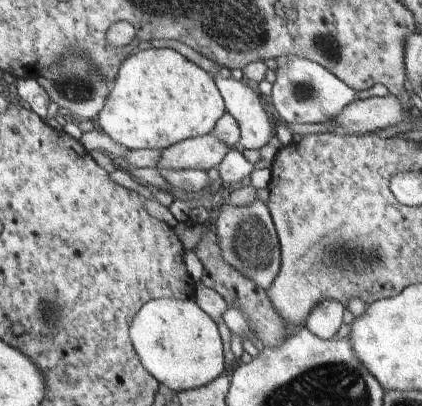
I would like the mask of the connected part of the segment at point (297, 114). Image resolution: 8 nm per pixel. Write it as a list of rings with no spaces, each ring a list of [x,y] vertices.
[[[290,53],[276,60],[279,65],[276,80],[272,83],[272,98],[281,120],[310,125],[321,120],[334,120],[342,109],[356,100],[356,91],[352,87],[307,56]]]

